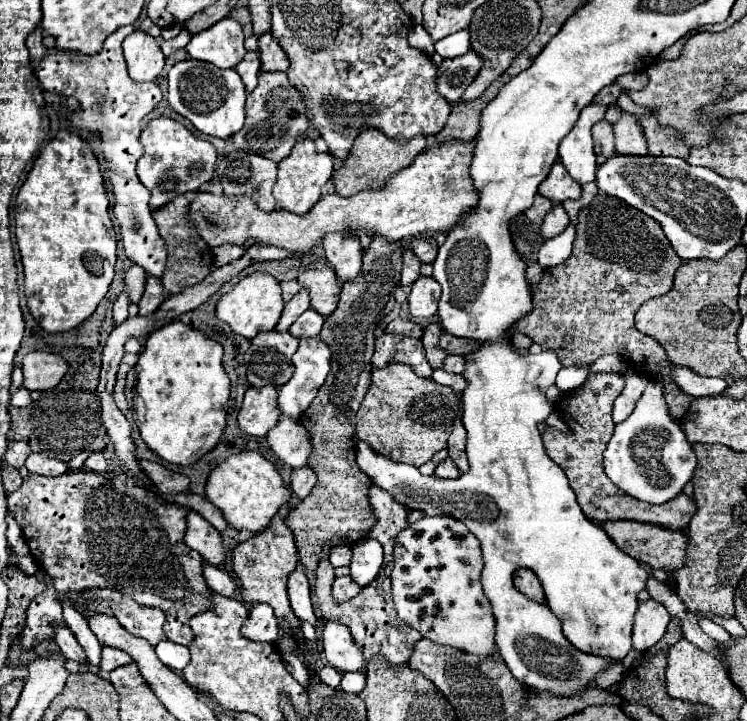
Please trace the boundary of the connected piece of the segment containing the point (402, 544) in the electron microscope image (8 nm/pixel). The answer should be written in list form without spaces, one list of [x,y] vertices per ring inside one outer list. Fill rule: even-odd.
[[[445,514],[425,516],[397,536],[393,556],[393,600],[401,620],[437,644],[461,648],[481,658],[495,652],[495,618],[481,588],[481,548],[463,522]]]

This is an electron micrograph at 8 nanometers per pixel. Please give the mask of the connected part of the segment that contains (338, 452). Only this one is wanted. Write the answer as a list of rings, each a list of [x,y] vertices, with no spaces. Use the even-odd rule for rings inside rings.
[[[379,234],[371,236],[369,248],[363,252],[361,274],[353,280],[347,280],[341,290],[337,310],[325,318],[321,328],[321,338],[329,342],[333,350],[333,366],[325,386],[317,392],[305,414],[301,414],[301,422],[311,432],[313,438],[313,454],[309,458],[309,466],[317,472],[317,484],[313,492],[301,500],[295,508],[285,516],[287,528],[295,536],[295,544],[301,556],[301,564],[315,572],[317,564],[329,558],[325,548],[335,546],[355,546],[359,540],[367,538],[369,530],[375,524],[375,516],[369,504],[369,488],[371,482],[357,470],[355,464],[355,416],[369,388],[369,370],[373,356],[373,332],[377,322],[383,320],[395,306],[395,292],[399,288],[403,266],[403,250],[401,242],[389,242]]]

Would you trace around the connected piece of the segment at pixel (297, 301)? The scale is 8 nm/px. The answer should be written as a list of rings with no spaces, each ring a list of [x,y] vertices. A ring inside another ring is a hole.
[[[301,288],[301,290],[299,290],[299,292],[285,304],[285,310],[283,310],[281,320],[279,320],[279,324],[277,324],[275,330],[279,330],[279,332],[287,332],[289,326],[297,320],[297,316],[299,316],[301,312],[309,310],[309,308],[311,308],[311,304],[309,304],[309,292],[307,292],[305,288]]]

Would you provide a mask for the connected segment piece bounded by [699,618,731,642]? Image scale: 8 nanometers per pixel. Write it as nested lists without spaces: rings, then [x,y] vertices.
[[[699,618],[699,626],[715,640],[715,642],[719,642],[719,640],[725,640],[725,638],[731,638],[731,634],[727,632],[727,630],[723,630],[721,626],[717,626],[715,622],[711,622],[709,618]]]

